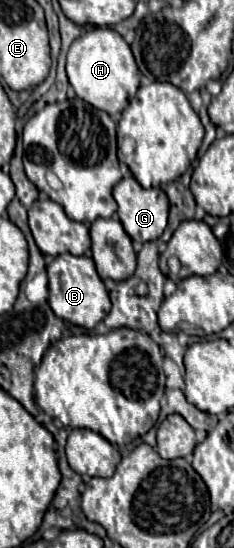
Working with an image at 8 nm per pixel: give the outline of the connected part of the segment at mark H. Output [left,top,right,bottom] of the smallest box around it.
[66,27,140,115]

